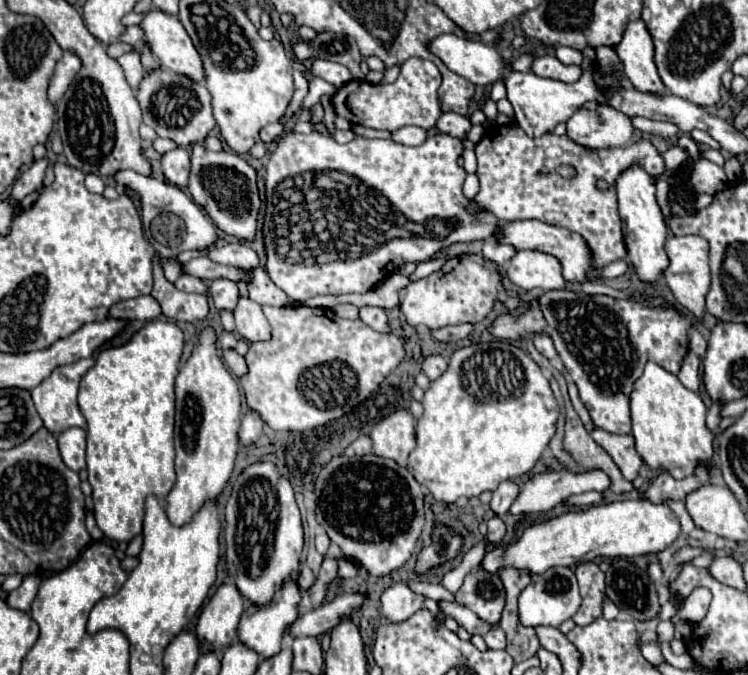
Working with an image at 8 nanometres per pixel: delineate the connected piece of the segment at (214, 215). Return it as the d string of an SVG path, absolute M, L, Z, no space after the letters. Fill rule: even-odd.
M202 144L192 146L192 170L188 190L198 206L202 206L214 224L240 240L252 240L256 230L256 218L260 210L260 198L256 188L254 168L236 152L220 150L210 152Z

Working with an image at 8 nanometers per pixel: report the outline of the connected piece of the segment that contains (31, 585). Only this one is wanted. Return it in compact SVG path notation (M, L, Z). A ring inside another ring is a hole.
M32 574L32 576L26 576L20 584L20 588L12 590L6 598L6 604L14 610L22 610L22 612L28 612L34 598L36 598L36 592L38 592L38 586L40 586L40 576Z

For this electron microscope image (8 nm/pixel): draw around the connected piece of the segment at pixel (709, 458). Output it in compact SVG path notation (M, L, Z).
M648 362L644 374L634 386L630 408L632 404L632 434L636 438L636 450L650 468L674 474L674 478L686 478L686 474L694 474L702 462L716 466L714 434L706 426L706 406L700 394L684 388L674 374Z

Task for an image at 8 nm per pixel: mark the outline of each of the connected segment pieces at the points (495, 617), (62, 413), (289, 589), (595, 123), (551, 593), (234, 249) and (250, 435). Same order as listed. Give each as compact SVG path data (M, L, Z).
M472 570L464 578L462 588L456 592L456 602L462 602L462 606L476 612L482 620L496 624L504 610L506 592L498 576L490 576L482 570Z
M84 358L78 360L74 364L66 364L66 366L58 366L54 368L54 372L50 374L50 378L44 378L42 384L38 384L30 394L34 398L34 406L44 422L44 426L52 432L52 434L60 434L72 426L78 426L82 430L86 430L86 420L80 412L77 402L78 389L82 376L94 366L94 358Z
M288 578L276 592L274 592L274 598L266 604L266 606L254 606L254 604L248 604L248 608L244 610L242 614L242 620L238 624L238 636L240 640L256 650L258 654L262 656L272 656L276 652L280 652L280 646L282 646L282 638L286 634L286 628L296 620L298 616L298 602L300 602L300 588L298 588L298 582L296 578Z
M610 106L596 110L578 110L566 122L566 136L588 150L616 148L632 140L634 128L630 118Z
M566 566L550 568L544 574L534 574L532 582L520 594L520 600L518 600L520 622L524 626L540 626L540 624L560 626L564 620L568 620L576 614L576 610L580 608L580 602L582 602L582 598L578 594L578 582L574 578L574 572Z
M230 242L224 248L210 250L208 258L218 262L218 264L226 264L226 266L240 266L240 268L254 268L254 266L258 266L256 252L252 248L240 244L240 242Z
M248 412L242 420L242 428L240 428L240 442L242 444L252 444L260 434L262 434L262 418L256 412Z

